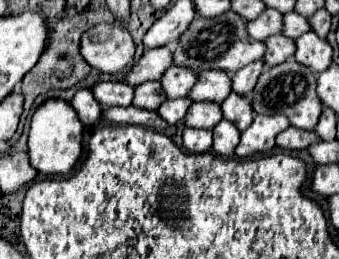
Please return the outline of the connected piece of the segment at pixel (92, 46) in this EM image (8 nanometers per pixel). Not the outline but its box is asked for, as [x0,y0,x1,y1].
[80,23,134,73]

